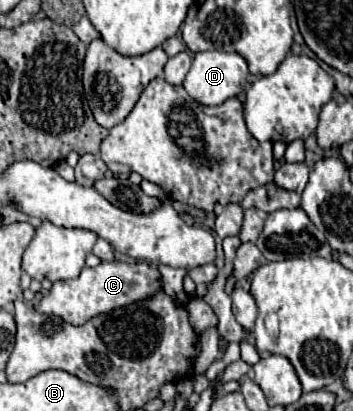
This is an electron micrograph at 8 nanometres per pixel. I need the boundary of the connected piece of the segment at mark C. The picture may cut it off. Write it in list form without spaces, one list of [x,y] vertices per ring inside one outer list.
[[[100,262],[94,268],[84,268],[78,278],[74,280],[64,280],[64,282],[54,282],[50,292],[42,296],[42,300],[36,304],[36,312],[48,314],[48,316],[58,316],[68,324],[84,324],[90,318],[110,312],[114,308],[128,306],[132,302],[144,300],[154,296],[160,290],[160,272],[152,268],[146,262]]]

